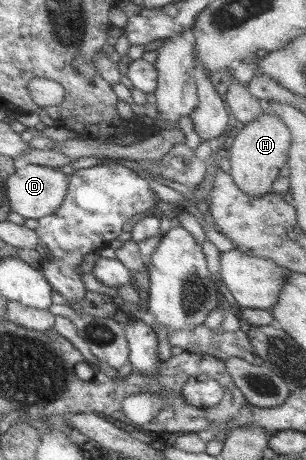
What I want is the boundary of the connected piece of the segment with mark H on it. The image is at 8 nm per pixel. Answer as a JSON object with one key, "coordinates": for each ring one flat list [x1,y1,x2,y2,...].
{"coordinates":[[264,111,260,118,240,128,230,146,229,173,242,193,260,197,272,192,274,180,279,177,280,168,286,164,290,148,290,132,286,124,278,116]]}

